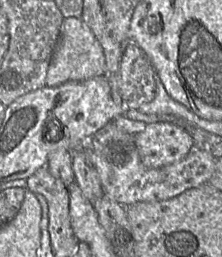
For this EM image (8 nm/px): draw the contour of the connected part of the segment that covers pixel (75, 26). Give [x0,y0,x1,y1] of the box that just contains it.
[45,18,105,87]

